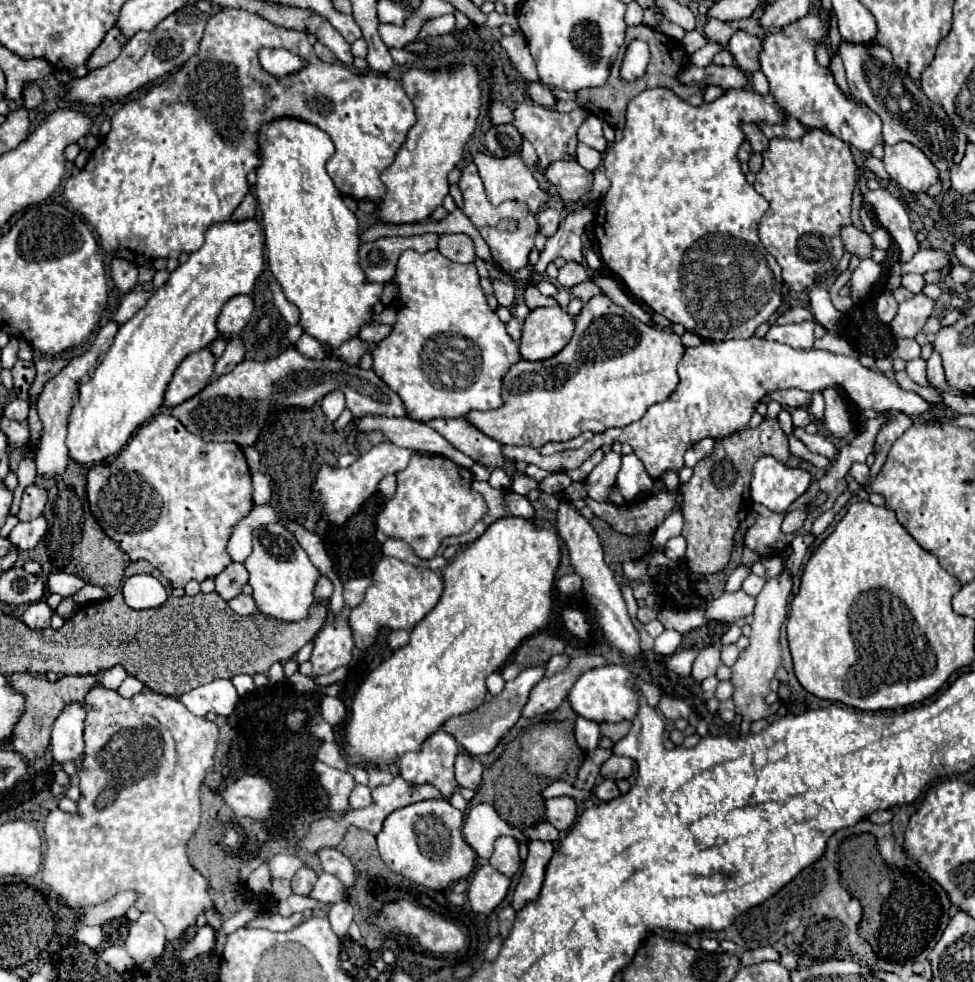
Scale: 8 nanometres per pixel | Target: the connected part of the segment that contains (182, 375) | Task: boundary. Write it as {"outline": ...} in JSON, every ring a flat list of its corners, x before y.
{"outline":[[202,349,198,353,192,353,190,357,186,357,178,365,172,381,166,387,164,407,172,409,172,407,188,401,196,393,200,393,210,383,214,363,216,363,216,359,210,353,210,349]]}

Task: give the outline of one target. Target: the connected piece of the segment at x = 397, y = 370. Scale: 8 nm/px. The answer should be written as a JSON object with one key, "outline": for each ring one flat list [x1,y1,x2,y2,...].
{"outline":[[404,251,398,259,396,275,392,283,398,287,400,307,396,311,396,323,390,331,390,335,378,343,362,341,358,335,350,337,336,349,340,353,340,361,348,365,358,365,360,357,364,353,370,353,374,359,374,373,394,391,400,395,408,417,414,421,428,423,432,419,456,419,464,417,470,409,488,411,498,409,502,405,502,375,510,365,520,361,518,343,510,339,510,335,504,329,504,323,498,319,498,315,488,307,486,295,480,287,480,277,474,263,460,265,454,261,448,261,440,251,428,251,428,253,416,253,416,251]]}

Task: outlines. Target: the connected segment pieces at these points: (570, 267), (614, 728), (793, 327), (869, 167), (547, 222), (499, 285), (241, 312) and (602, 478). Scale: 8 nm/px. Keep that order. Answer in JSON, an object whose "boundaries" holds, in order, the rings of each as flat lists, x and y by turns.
{"boundaries":[[[568,261,562,269,560,269,560,275,558,275,558,283,564,283,566,289,572,289,574,285,586,281,588,273,586,273,586,267,582,263,576,263,576,261]],[[622,721,622,723,600,723,600,733,604,737,610,737,614,743,620,741,622,737,626,737,630,731,630,721]],[[814,321,790,323,790,325,772,325,766,333,768,341,786,343,796,349,810,349,814,347]],[[868,155,868,157,864,159,862,167,864,167,866,171,874,173,874,175,876,175,878,179,882,179,882,181,892,181,892,179,888,177,886,169,884,169,884,163,882,163,882,159,878,159,878,157,874,157,874,155]],[[554,207,542,209,542,211,538,213,538,223,540,223,540,229,542,229,542,233,544,233,546,237,550,237,550,235,556,233,560,221,562,221,562,211,558,211,558,209,554,209]],[[494,279,492,285,494,285,494,295,496,295,498,303,504,307,510,307,514,303,514,295,516,295,514,285,510,281,500,281,500,279]],[[236,295,236,297,228,299,218,317,220,335,238,333,248,323,252,311,254,311,254,301,250,295]],[[610,451,604,455,602,463,594,467,594,471,588,475,588,479,584,481,588,497,596,499,596,501,606,501,610,489,616,483,616,473,620,469,620,455]]]}

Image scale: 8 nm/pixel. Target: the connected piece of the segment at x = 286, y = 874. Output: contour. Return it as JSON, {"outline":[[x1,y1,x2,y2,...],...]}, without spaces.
{"outline":[[269,852,268,858,264,862,268,863,269,860,270,875,276,877,276,879,292,879,294,873,300,867,304,867,304,861,294,853,278,853,278,855,272,856]]}

